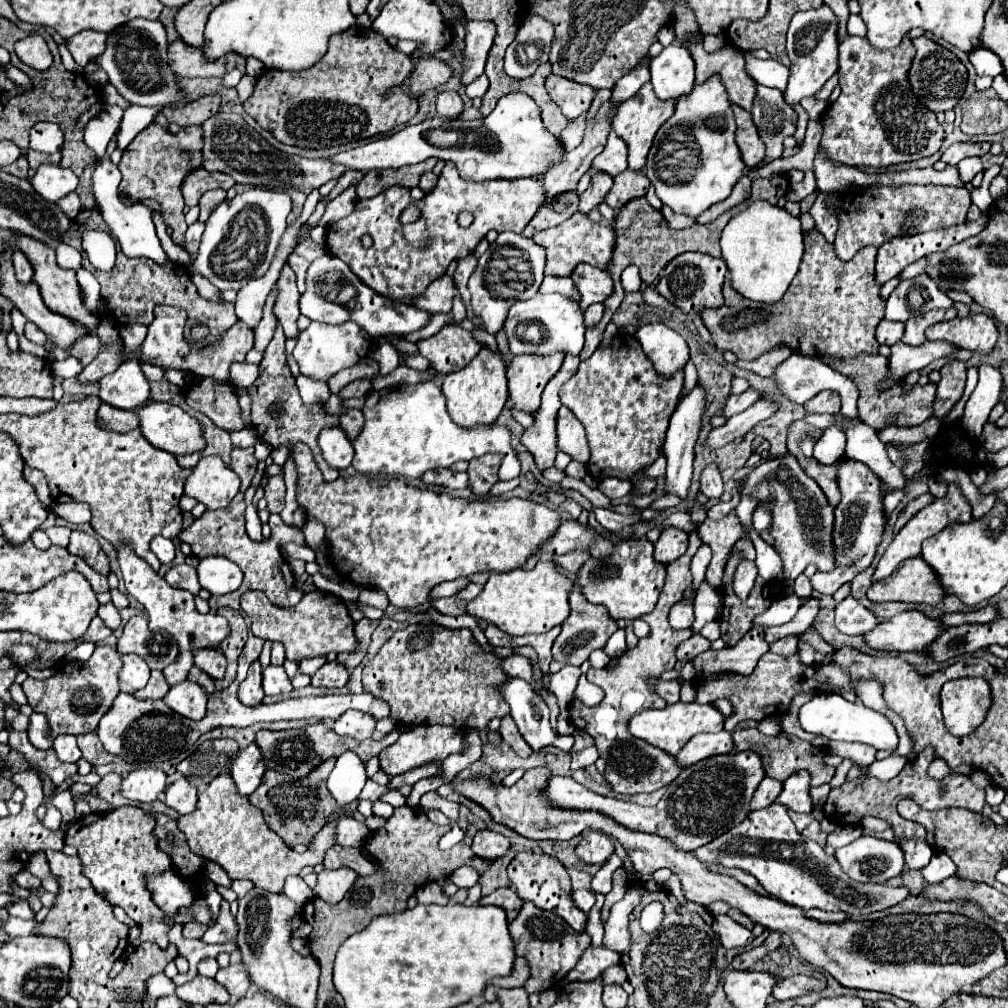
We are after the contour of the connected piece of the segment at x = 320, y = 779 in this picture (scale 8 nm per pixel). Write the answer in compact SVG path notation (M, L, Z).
M328 758L320 766L316 766L306 778L290 778L288 774L266 770L262 784L250 794L250 802L264 812L264 820L278 836L284 838L292 848L296 844L308 844L312 836L324 826L326 818L336 810L336 800L328 792L326 780L336 764L336 758Z

